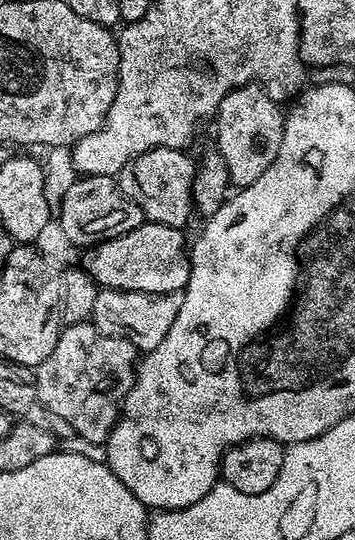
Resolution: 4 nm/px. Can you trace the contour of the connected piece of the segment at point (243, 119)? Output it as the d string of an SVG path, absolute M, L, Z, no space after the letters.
M257 82L237 88L229 92L225 100L221 100L213 119L215 142L219 145L216 146L217 153L223 157L232 187L242 188L253 184L253 180L257 180L257 176L261 176L261 172L265 172L265 168L277 160L284 117L280 103L274 102L269 92L265 92L265 88Z

